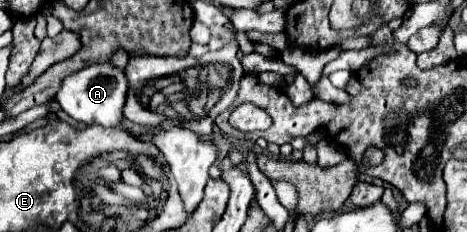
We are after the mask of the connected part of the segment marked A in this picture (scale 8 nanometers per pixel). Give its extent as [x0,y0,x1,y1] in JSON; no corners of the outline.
[56,62,128,126]

